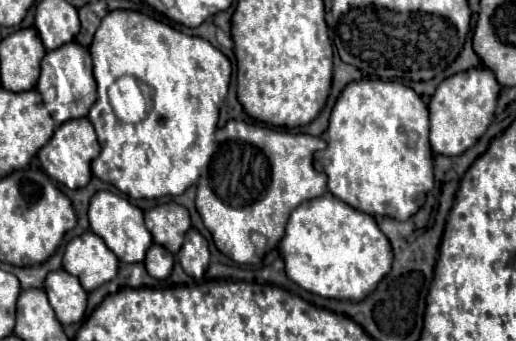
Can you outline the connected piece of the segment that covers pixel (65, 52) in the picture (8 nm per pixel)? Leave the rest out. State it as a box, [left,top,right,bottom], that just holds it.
[36,41,96,125]

